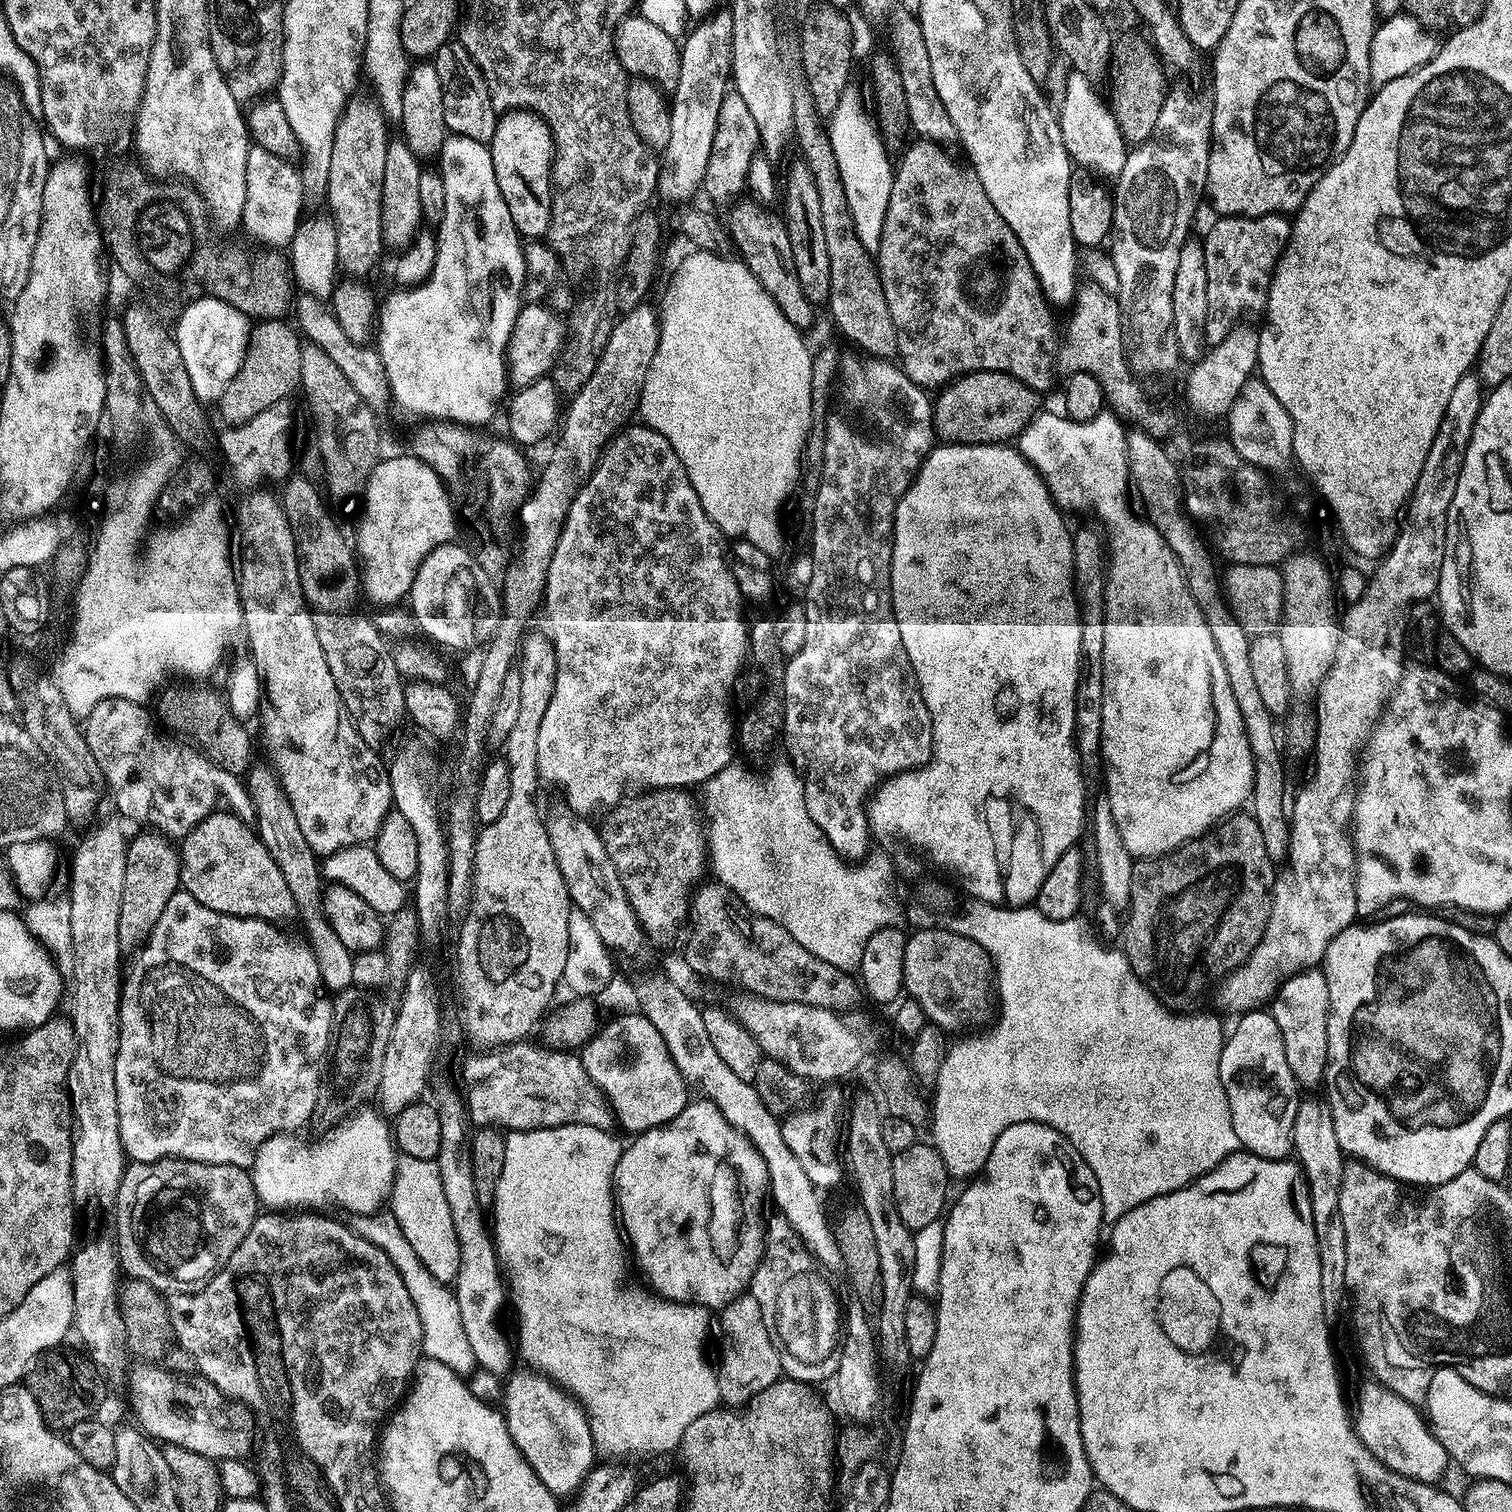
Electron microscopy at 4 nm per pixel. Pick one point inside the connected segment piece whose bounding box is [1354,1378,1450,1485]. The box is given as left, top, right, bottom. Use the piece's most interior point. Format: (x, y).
(1395, 1431)

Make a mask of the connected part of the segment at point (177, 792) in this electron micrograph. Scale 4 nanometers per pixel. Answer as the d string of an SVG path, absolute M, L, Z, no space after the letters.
M122 698L103 700L98 702L98 706L95 706L93 712L89 714L82 731L101 768L107 789L110 788L116 798L116 806L121 812L119 815L137 820L142 824L140 826L151 826L169 838L183 838L212 812L217 811L219 804L216 803L220 800L220 791L230 787L234 783L234 777L208 760L204 753L195 747L175 748L174 745L167 744L156 733L157 725L149 709L148 712L146 709L144 704L135 704L132 700Z

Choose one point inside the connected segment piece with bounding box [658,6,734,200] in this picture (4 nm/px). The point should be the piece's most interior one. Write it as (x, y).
(706, 54)

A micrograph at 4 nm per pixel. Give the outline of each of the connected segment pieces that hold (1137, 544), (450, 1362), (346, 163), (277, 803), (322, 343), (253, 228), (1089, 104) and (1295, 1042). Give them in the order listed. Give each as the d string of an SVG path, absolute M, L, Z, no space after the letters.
M1103 410L1089 421L1074 421L1067 415L1056 412L1037 411L1028 420L1018 437L1018 447L1023 456L1040 471L1040 477L1046 482L1053 500L1061 509L1094 508L1100 515L1106 516L1116 523L1116 537L1110 540L1110 567L1108 569L1108 589L1104 595L1104 625L1106 626L1106 646L1102 646L1102 738L1100 751L1103 763L1108 763L1108 785L1106 791L1110 798L1111 809L1114 810L1114 822L1118 822L1118 834L1122 834L1122 842L1133 858L1151 858L1173 852L1181 844L1196 840L1205 832L1216 827L1221 820L1239 813L1240 808L1249 803L1254 782L1254 766L1248 735L1244 729L1244 719L1238 710L1238 702L1234 702L1234 690L1230 690L1230 678L1226 678L1226 666L1222 666L1222 658L1218 654L1218 646L1214 642L1214 634L1210 634L1210 626L1202 614L1202 610L1194 602L1190 590L1184 581L1184 571L1180 569L1180 561L1174 558L1170 546L1150 526L1147 520L1139 515L1132 516L1128 509L1130 500L1130 481L1128 479L1128 451L1126 438L1128 432L1123 428L1121 417L1111 410Z
M380 1212L375 1215L376 1232L374 1239L377 1245L383 1249L387 1257L394 1262L394 1266L400 1270L402 1280L406 1285L406 1290L410 1293L410 1298L418 1309L418 1316L422 1319L423 1326L423 1346L421 1351L427 1359L442 1362L450 1370L454 1370L462 1377L469 1377L477 1368L477 1363L472 1351L472 1345L468 1343L466 1330L462 1324L460 1309L455 1291L444 1285L422 1265L418 1254L411 1249L410 1242L402 1234L401 1227L391 1214Z
M354 94L335 127L330 171L324 187L328 212L337 231L338 266L349 275L364 276L384 249L381 226L381 194L390 133L380 101L371 95Z
M255 763L251 765L246 780L248 780L248 796L256 814L254 826L257 836L266 846L270 856L274 858L286 881L286 886L290 889L290 894L294 897L297 915L304 922L310 940L308 946L319 968L320 980L330 992L350 988L353 985L353 953L346 950L346 946L339 941L338 934L335 934L324 917L324 879L320 860L318 854L303 837L298 816L290 805L289 796L281 784L278 771L271 763Z
M299 293L294 300L294 312L295 310L297 320L295 323L301 335L330 357L330 360L342 371L342 374L349 379L350 386L353 386L373 412L378 414L386 406L389 407L391 403L389 380L386 378L385 366L382 365L379 351L369 345L351 342L350 338L343 333L342 326L338 325L336 316L333 315L325 301L314 295Z
M252 146L246 158L246 202L242 226L261 245L269 249L284 250L289 247L302 219L306 185L301 169L291 159L284 159L270 150Z
M1069 71L1064 84L1062 102L1058 104L1057 120L1062 132L1062 142L1067 154L1077 167L1084 167L1102 178L1115 180L1120 176L1128 144L1121 134L1116 116L1110 110L1107 101L1094 90L1091 77L1081 72Z
M1319 967L1306 968L1291 973L1281 980L1275 995L1270 1001L1270 1011L1274 1022L1278 1022L1278 1030L1282 1030L1282 1042L1286 1046L1286 1062L1290 1062L1290 1070L1297 1081L1303 1085L1314 1084L1325 1079L1328 1070L1328 1011L1330 1010L1330 990Z

